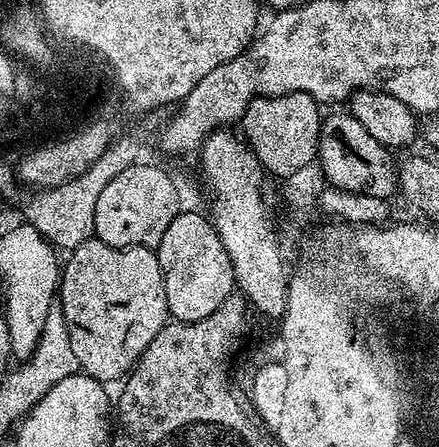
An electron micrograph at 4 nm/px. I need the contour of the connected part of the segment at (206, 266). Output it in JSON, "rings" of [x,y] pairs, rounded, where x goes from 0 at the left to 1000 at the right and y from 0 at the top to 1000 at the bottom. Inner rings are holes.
{"rings":[[[421,468],[378,510],[362,550],[353,553],[364,586],[383,700],[403,720],[449,720],[476,711],[533,658],[538,620],[524,573],[481,494]]]}

